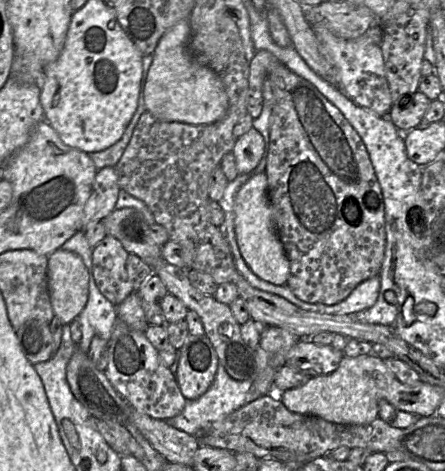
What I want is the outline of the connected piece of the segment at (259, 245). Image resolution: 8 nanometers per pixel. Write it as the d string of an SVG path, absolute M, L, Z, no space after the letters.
M266 172L252 176L237 192L234 202L235 233L242 258L260 279L278 286L286 285L290 262L272 220Z

